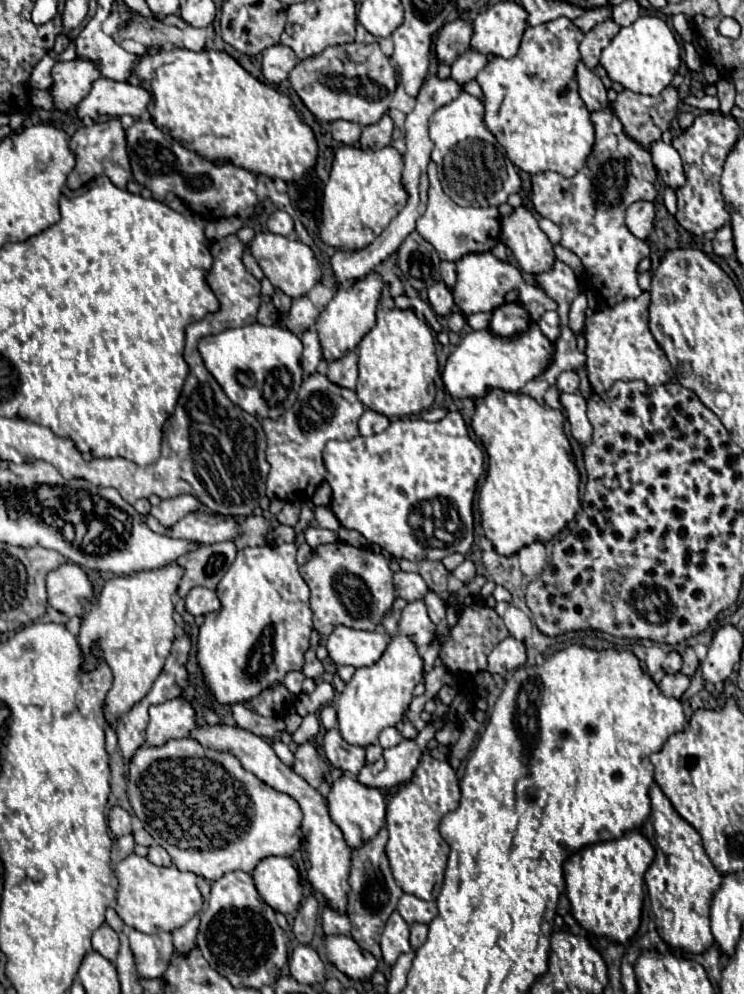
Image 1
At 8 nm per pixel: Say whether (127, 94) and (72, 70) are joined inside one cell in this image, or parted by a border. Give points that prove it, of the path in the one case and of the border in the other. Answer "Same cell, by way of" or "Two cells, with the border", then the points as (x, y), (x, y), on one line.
Two cells, with the border (74, 112), (77, 108), (77, 105), (79, 105), (79, 103), (89, 94), (92, 84), (97, 79), (99, 79), (100, 76)

